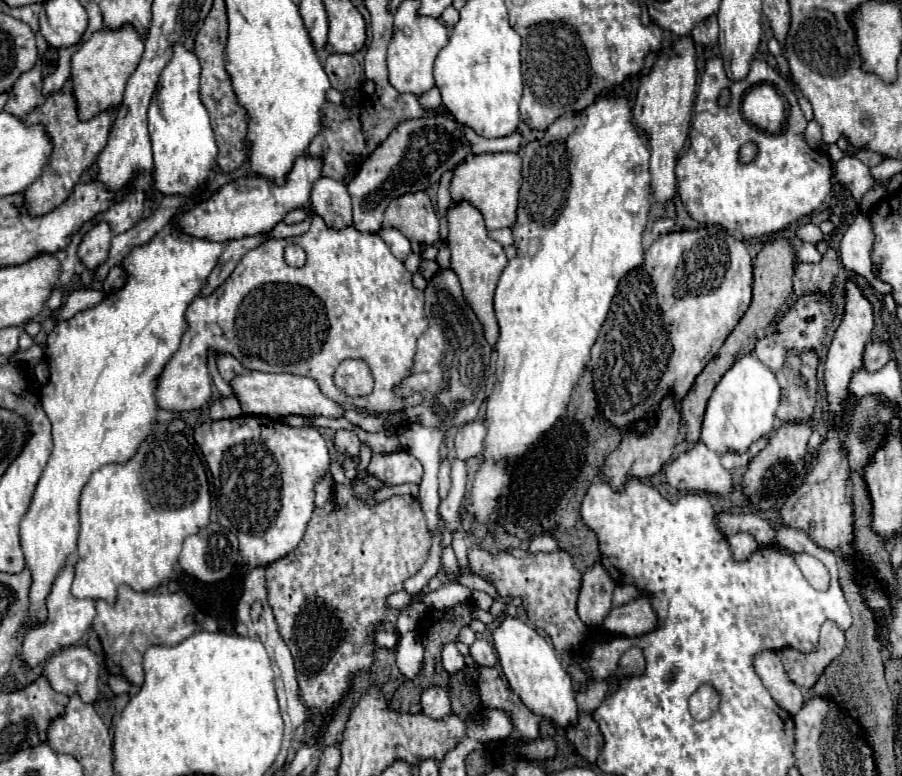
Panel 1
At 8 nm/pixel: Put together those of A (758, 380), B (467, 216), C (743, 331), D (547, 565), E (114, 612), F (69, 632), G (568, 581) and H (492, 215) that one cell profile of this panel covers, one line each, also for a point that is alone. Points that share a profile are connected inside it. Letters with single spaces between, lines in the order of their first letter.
A
B
C
D G
E
F
H

